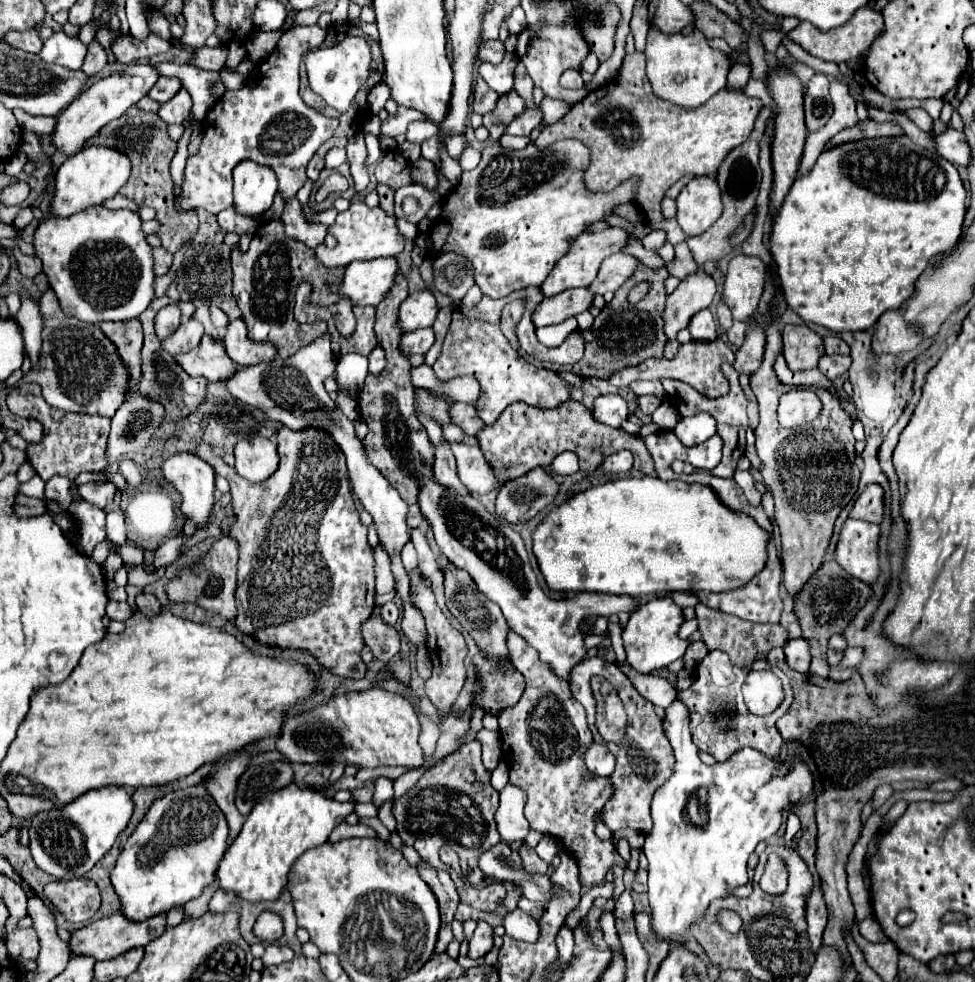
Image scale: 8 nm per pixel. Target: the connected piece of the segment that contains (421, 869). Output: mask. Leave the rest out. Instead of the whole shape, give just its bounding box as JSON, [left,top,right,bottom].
[418,861,458,953]

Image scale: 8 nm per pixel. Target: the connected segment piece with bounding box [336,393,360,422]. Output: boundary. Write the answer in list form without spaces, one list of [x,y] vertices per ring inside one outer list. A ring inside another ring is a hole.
[[[343,393],[338,395],[336,404],[342,409],[342,412],[350,419],[350,421],[353,422],[360,416],[357,401],[347,397]]]

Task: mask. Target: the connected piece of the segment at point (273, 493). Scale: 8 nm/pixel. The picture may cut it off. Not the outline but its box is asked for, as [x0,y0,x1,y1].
[196,427,374,679]

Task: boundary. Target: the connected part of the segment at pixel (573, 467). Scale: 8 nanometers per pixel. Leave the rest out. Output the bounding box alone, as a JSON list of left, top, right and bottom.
[546,451,578,475]

